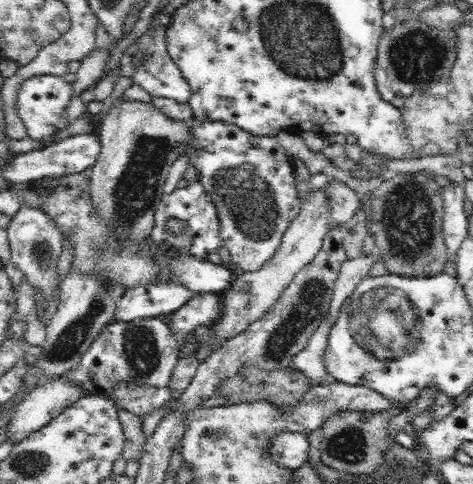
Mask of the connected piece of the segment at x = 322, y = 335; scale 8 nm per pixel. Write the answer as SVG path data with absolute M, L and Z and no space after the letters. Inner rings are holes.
M326 314L324 320L320 322L320 327L309 340L306 349L298 352L298 354L294 356L294 360L292 360L293 366L296 369L302 369L304 374L311 378L313 385L320 385L331 380L330 375L325 369L323 354L327 348L332 326Z

